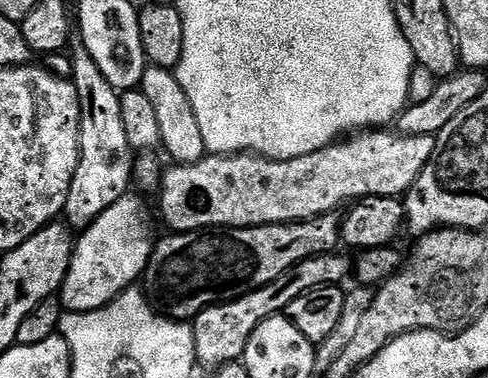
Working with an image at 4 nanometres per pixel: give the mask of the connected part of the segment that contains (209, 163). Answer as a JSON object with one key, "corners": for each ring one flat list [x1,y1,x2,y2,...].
{"corners":[[364,129,305,157,264,159,251,153,208,153,196,163,171,165,164,170,157,188,159,211,175,233,203,231,207,227,300,223,317,215,338,212,338,207,342,208,348,201,370,195,406,196,434,152,434,135,401,135,391,129]]}

